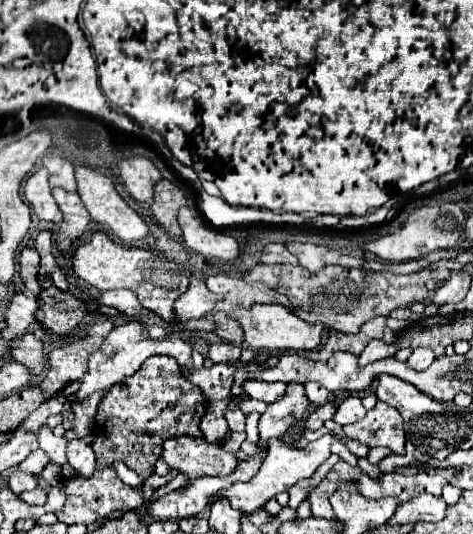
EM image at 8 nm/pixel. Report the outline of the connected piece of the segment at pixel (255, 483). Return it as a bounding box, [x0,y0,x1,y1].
[217,434,333,514]

